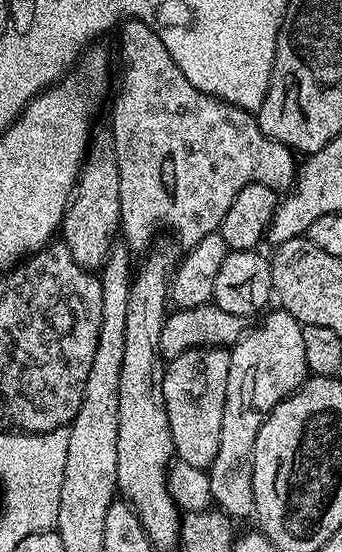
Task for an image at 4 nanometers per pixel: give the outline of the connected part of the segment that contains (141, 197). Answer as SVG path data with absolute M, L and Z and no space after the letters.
M127 19L118 28L119 31L119 92L115 95L115 104L111 107L111 124L109 130L113 137L113 145L117 153L117 173L121 177L121 235L125 240L128 251L132 253L146 252L152 246L151 238L158 233L159 227L168 227L169 230L175 231L175 239L183 246L183 249L189 249L201 241L209 233L218 231L225 213L229 213L229 205L233 205L233 197L245 189L245 185L260 183L269 185L276 193L283 193L294 184L297 174L297 155L291 148L283 143L273 141L267 134L259 128L259 120L252 112L235 107L232 103L227 103L223 99L215 99L211 95L201 93L193 85L189 85L189 80L185 78L185 73L177 69L177 61L169 57L169 49L161 45L161 37L145 25L145 21L140 19Z

